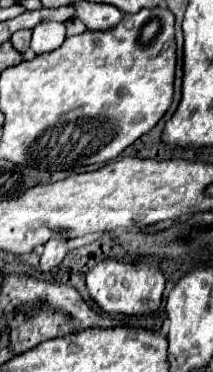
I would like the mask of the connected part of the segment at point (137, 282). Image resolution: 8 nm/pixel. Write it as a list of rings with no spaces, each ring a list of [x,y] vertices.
[[[103,261],[87,273],[87,291],[105,311],[115,315],[151,315],[159,309],[165,279],[155,267],[131,267],[119,261]]]

